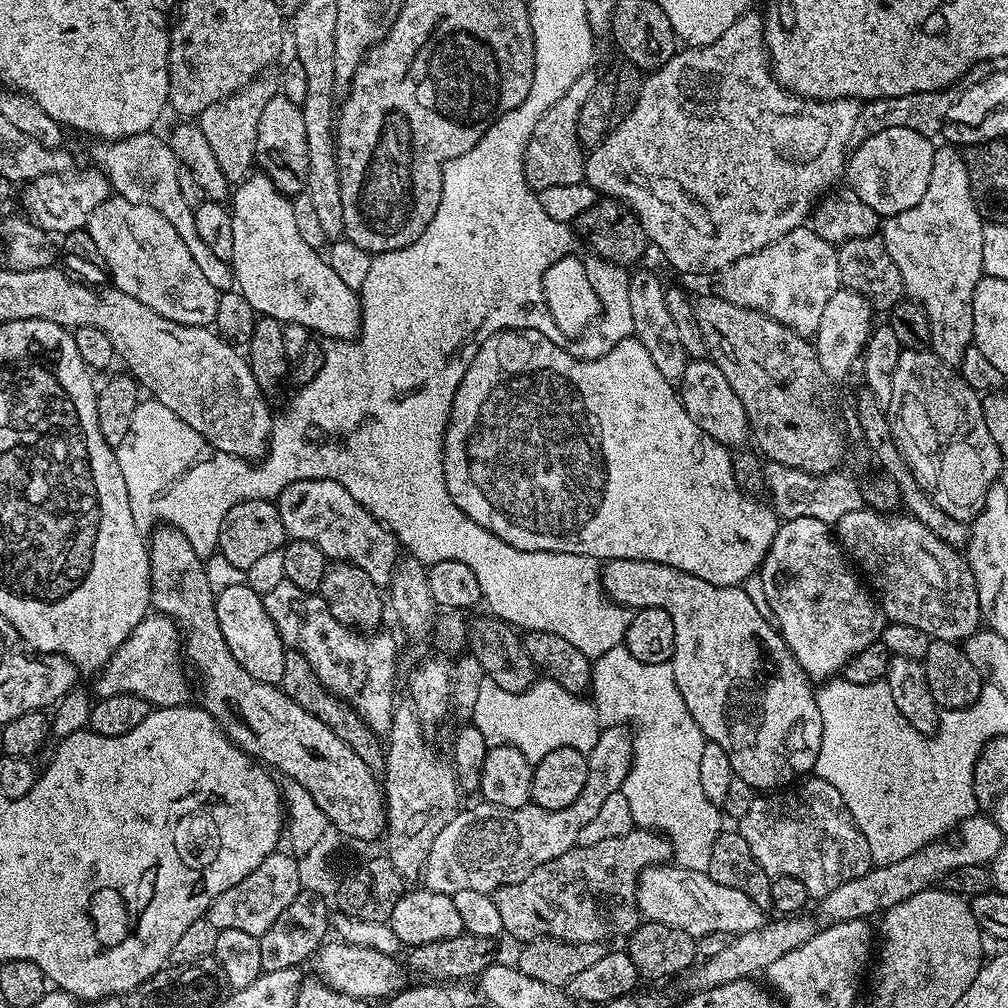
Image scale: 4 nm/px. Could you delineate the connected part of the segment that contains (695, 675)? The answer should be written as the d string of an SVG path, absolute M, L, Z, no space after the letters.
M649 560L607 561L602 568L602 583L608 599L613 604L627 606L632 610L664 608L666 614L670 614L670 619L674 621L674 654L670 663L674 670L674 682L678 686L678 694L682 694L682 702L686 702L686 710L690 710L690 718L694 718L694 722L702 730L705 741L722 746L722 750L726 750L735 779L746 782L750 787L757 790L779 790L807 777L815 769L818 750L822 746L822 716L818 714L818 702L816 701L813 681L804 673L802 666L798 666L798 658L794 658L794 654L786 646L784 639L780 637L775 623L763 618L743 587L723 588L722 586L714 586L702 578L694 578L694 574L686 574L677 568Z

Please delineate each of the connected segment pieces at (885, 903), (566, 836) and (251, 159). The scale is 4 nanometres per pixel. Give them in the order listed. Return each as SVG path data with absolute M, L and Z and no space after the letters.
M984 814L969 816L960 821L959 832L960 844L933 842L923 850L910 854L910 858L902 858L902 862L874 866L862 878L842 882L838 890L830 890L830 894L826 894L819 901L821 918L824 922L837 924L847 920L872 918L875 912L883 914L898 906L898 902L906 902L906 898L925 892L937 882L943 881L944 875L950 870L958 870L958 866L991 865L998 850L1006 843L1005 833L1000 832L996 823Z
M605 727L598 742L594 742L594 746L586 754L588 773L586 786L582 786L582 794L578 794L578 798L574 798L574 802L570 802L570 806L562 810L546 810L531 802L521 808L503 808L487 802L479 802L473 808L461 807L456 816L446 822L446 827L438 833L438 838L434 838L434 846L430 846L428 861L424 864L422 873L423 887L431 892L444 892L451 897L458 890L482 890L491 894L502 884L522 882L522 878L538 870L538 866L558 858L558 854L566 854L566 850L576 847L578 830L592 821L602 807L602 802L606 802L610 794L623 789L624 779L632 765L632 741L633 737L627 727Z
M261 74L252 80L241 92L227 96L214 106L206 106L198 117L202 134L206 134L206 142L210 142L210 150L214 150L214 158L218 158L218 166L222 166L222 174L226 174L229 185L235 186L253 171L256 163L256 143L258 142L258 122L262 122L262 110L266 110L266 102L278 95L278 80L275 75Z

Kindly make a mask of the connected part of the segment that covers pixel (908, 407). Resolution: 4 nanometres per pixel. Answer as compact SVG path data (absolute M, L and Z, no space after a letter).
M931 350L901 351L898 366L894 366L894 390L890 390L890 402L886 405L888 425L894 434L894 442L910 466L918 486L950 518L971 522L976 519L986 502L990 486L1001 479L1002 457L994 438L990 438L986 422L982 419L981 393L961 378L959 371Z

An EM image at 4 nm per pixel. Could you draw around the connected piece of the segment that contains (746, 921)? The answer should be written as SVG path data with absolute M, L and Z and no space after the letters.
M674 862L651 864L640 871L636 883L636 904L644 920L674 926L697 938L715 932L724 932L730 938L736 937L746 931L758 930L766 923L765 909L746 898L742 890L722 886L708 877L707 872L686 870Z

